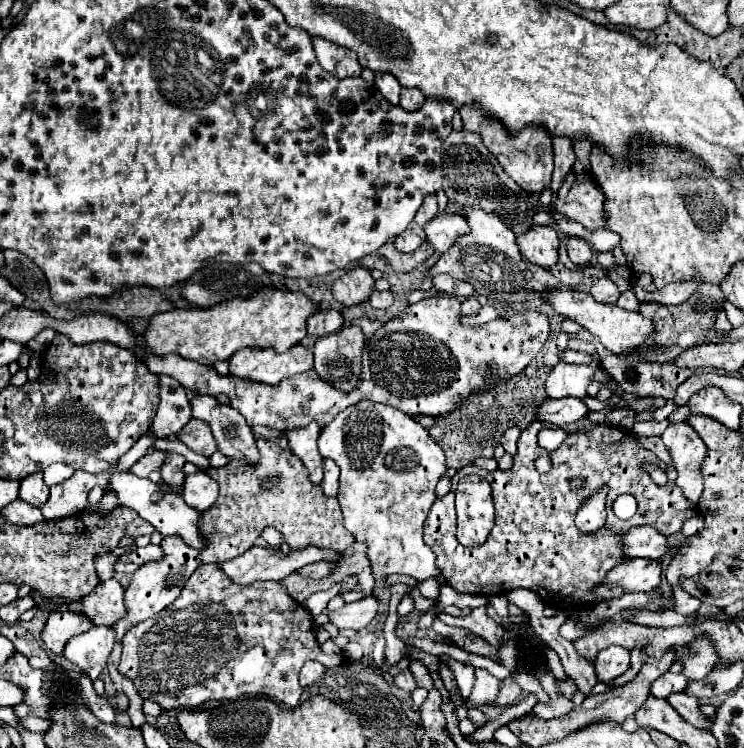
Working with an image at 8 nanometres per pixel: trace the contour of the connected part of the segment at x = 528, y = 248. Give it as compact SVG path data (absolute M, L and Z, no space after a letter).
M532 226L524 236L518 236L516 244L532 264L550 268L558 262L560 234L552 226Z

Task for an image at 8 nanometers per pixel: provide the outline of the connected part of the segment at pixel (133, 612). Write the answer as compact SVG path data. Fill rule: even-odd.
M164 536L160 548L164 550L164 556L160 560L154 562L146 562L142 564L134 576L132 582L124 594L124 604L128 610L128 616L124 616L120 622L114 624L114 632L116 632L116 640L122 640L124 632L132 626L138 624L154 614L158 614L160 610L164 610L168 604L172 604L172 600L176 600L176 596L180 596L188 576L200 566L200 558L198 558L198 550L188 546L180 536Z

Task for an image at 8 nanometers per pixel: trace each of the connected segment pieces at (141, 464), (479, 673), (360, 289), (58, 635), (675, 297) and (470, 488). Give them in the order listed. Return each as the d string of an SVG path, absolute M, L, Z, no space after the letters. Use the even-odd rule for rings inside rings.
M156 450L156 452L152 452L152 454L142 456L142 458L130 468L130 472L136 474L136 476L148 476L152 470L158 470L162 462L164 462L164 454Z
M476 668L476 682L472 688L472 694L468 696L466 704L468 706L486 706L492 700L496 700L500 692L500 680L494 678L488 670Z
M356 266L332 284L332 294L340 304L354 306L364 302L372 294L372 286L374 278L370 276L370 270L364 266Z
M54 610L54 612L50 612L50 618L46 622L46 628L42 632L42 640L46 642L50 652L54 656L58 656L58 654L62 654L64 644L72 636L82 634L90 628L92 628L92 620L86 614L76 614L76 612L68 612L68 610Z
M672 282L656 292L648 292L644 288L634 288L634 290L640 302L658 302L658 304L674 306L674 304L682 304L682 300L688 300L688 296L692 296L696 286L698 282Z
M476 474L462 476L456 488L456 536L462 546L480 546L494 524L494 502L488 480Z

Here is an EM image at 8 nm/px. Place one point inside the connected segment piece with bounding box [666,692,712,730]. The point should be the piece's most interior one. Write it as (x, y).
(689, 708)

